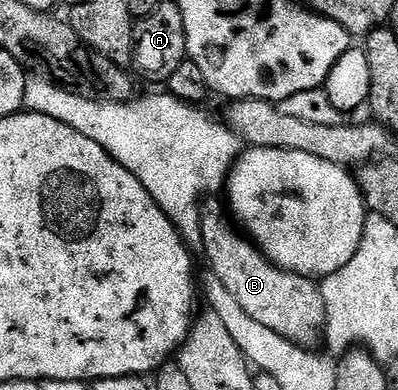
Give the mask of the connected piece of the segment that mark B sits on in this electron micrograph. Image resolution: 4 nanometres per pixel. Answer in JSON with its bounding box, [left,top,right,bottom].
[200,203,326,347]

